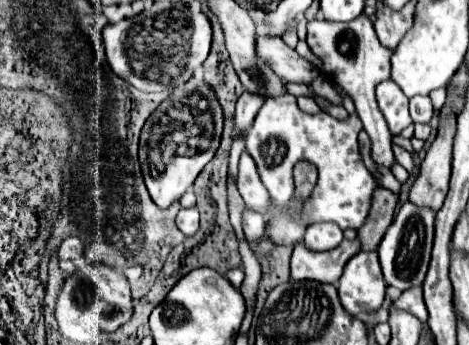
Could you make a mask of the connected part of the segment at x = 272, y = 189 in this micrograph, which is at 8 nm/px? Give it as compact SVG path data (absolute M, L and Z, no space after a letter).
M282 95L282 97L276 97L276 99L264 101L264 105L260 107L252 127L246 133L246 151L254 159L254 163L258 167L258 175L260 175L264 187L268 189L272 201L278 203L278 205L286 205L290 201L290 197L294 193L292 169L298 161L308 161L318 169L318 185L314 187L310 201L304 205L304 223L272 223L266 229L266 235L270 239L274 239L276 243L282 243L282 245L292 245L294 241L302 241L304 229L310 223L334 221L342 229L348 229L348 227L358 229L366 221L366 215L368 215L368 209L370 209L370 197L372 197L372 191L376 189L376 183L374 183L372 173L364 167L364 161L362 161L362 155L360 155L358 134L362 129L362 122L356 113L349 114L343 120L336 119L328 113L308 115L308 113L298 109L294 95Z

